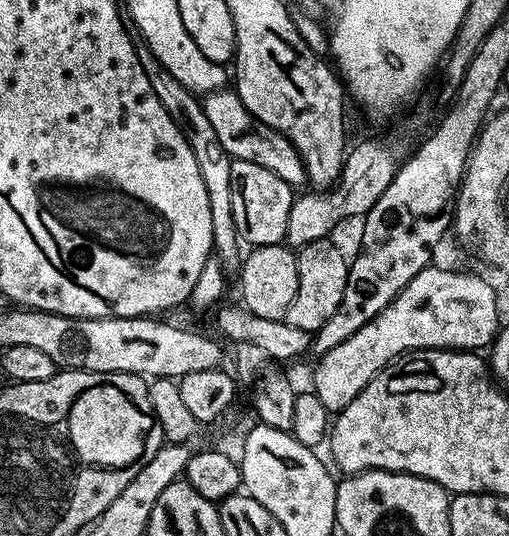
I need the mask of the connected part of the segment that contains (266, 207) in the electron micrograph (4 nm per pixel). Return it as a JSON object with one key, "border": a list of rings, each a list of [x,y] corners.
{"border":[[[250,160],[233,161],[230,168],[230,204],[241,243],[252,248],[281,245],[287,236],[287,220],[290,219],[293,199],[294,187],[286,184],[282,176],[274,176],[274,172]]]}

